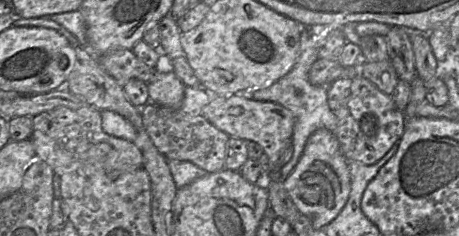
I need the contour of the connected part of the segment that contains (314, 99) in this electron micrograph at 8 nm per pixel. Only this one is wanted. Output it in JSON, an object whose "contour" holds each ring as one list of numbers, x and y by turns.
{"contour":[[303,28,299,56,292,69,270,86,257,89,251,94,251,97,255,100,271,101,281,104,288,108,294,115,295,125,291,138,291,144,293,147,292,156,278,172,282,181,293,170,302,155,308,138,317,129,325,128,335,133,337,127,336,115,334,111,330,109,328,104,327,86,313,85,308,80,308,71,317,59,316,32,312,31,311,33,310,29]]}

